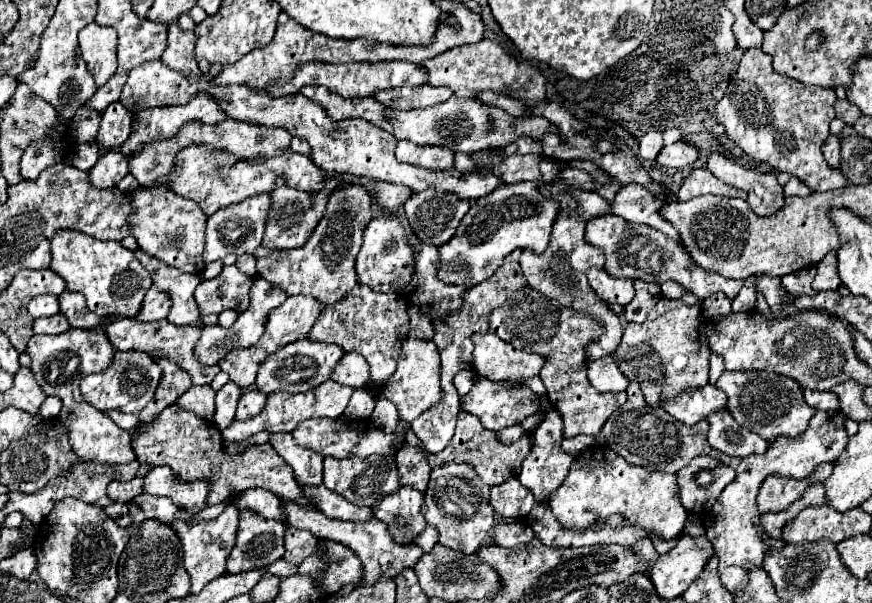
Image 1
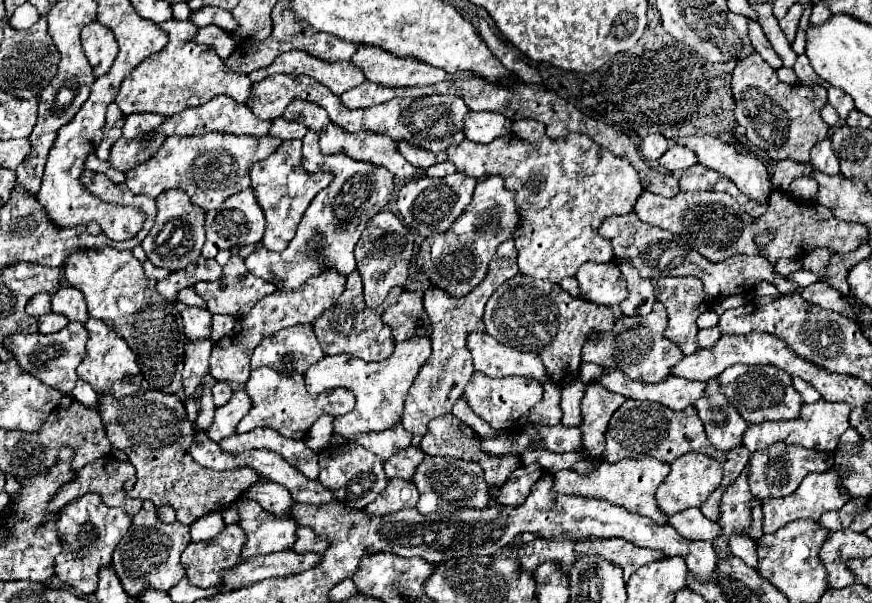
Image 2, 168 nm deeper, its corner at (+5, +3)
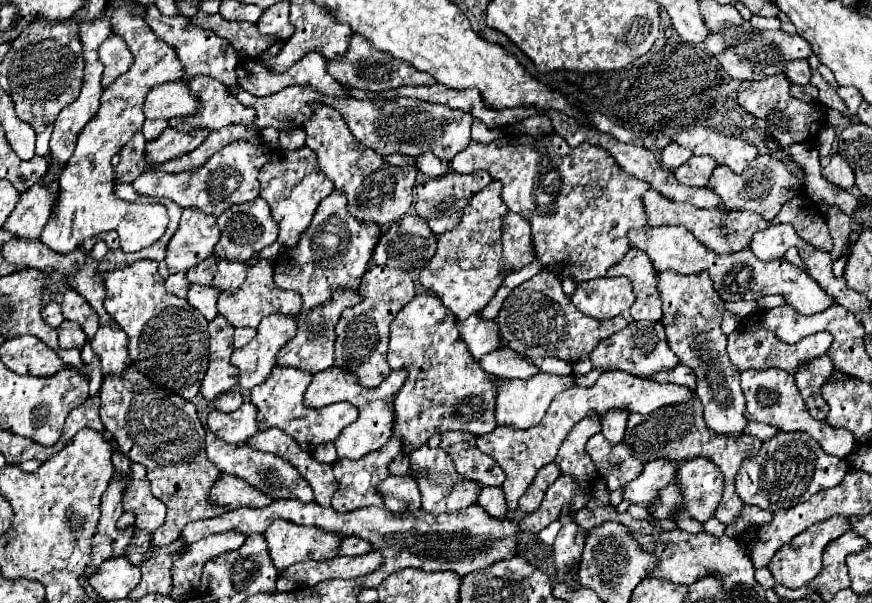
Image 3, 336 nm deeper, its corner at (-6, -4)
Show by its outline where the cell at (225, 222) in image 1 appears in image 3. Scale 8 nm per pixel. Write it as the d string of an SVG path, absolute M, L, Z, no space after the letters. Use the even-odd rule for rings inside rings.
M258 197L256 201L250 201L250 203L232 205L218 217L218 225L220 225L222 235L214 249L214 255L220 259L224 257L224 259L234 259L234 261L248 261L256 253L260 253L264 247L274 243L278 237L278 225L272 219L270 207L268 207L268 203L264 203L262 197Z

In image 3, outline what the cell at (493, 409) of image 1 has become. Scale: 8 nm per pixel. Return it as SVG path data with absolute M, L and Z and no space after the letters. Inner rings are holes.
M538 371L530 379L522 379L522 381L520 379L496 381L496 387L498 387L496 421L498 421L498 425L510 425L516 429L530 429L532 425L538 425L542 421L542 417L546 415L552 399L572 385L576 385L572 375L560 377L560 375L548 375L542 371Z

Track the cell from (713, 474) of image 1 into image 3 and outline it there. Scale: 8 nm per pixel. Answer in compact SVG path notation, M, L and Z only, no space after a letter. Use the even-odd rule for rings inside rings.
M698 457L678 469L678 479L684 495L684 507L694 519L706 523L722 499L724 475L712 461Z

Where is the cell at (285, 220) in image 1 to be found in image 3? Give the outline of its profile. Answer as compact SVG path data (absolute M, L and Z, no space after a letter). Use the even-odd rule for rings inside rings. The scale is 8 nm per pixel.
M306 145L294 151L272 153L270 161L260 169L258 181L260 197L266 199L266 203L270 205L272 217L280 227L278 243L286 247L296 247L304 229L308 229L308 223L312 221L312 215L318 209L320 201L334 191L334 183L318 169L316 153L312 153L312 149Z

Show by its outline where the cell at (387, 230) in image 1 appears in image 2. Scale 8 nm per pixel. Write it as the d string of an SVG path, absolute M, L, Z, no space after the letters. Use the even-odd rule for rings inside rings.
M383 210L375 214L365 226L361 240L357 242L357 248L355 248L357 270L363 278L365 302L369 304L369 308L381 306L391 288L405 286L409 278L411 256L413 256L413 234L407 230L407 226L393 212Z

